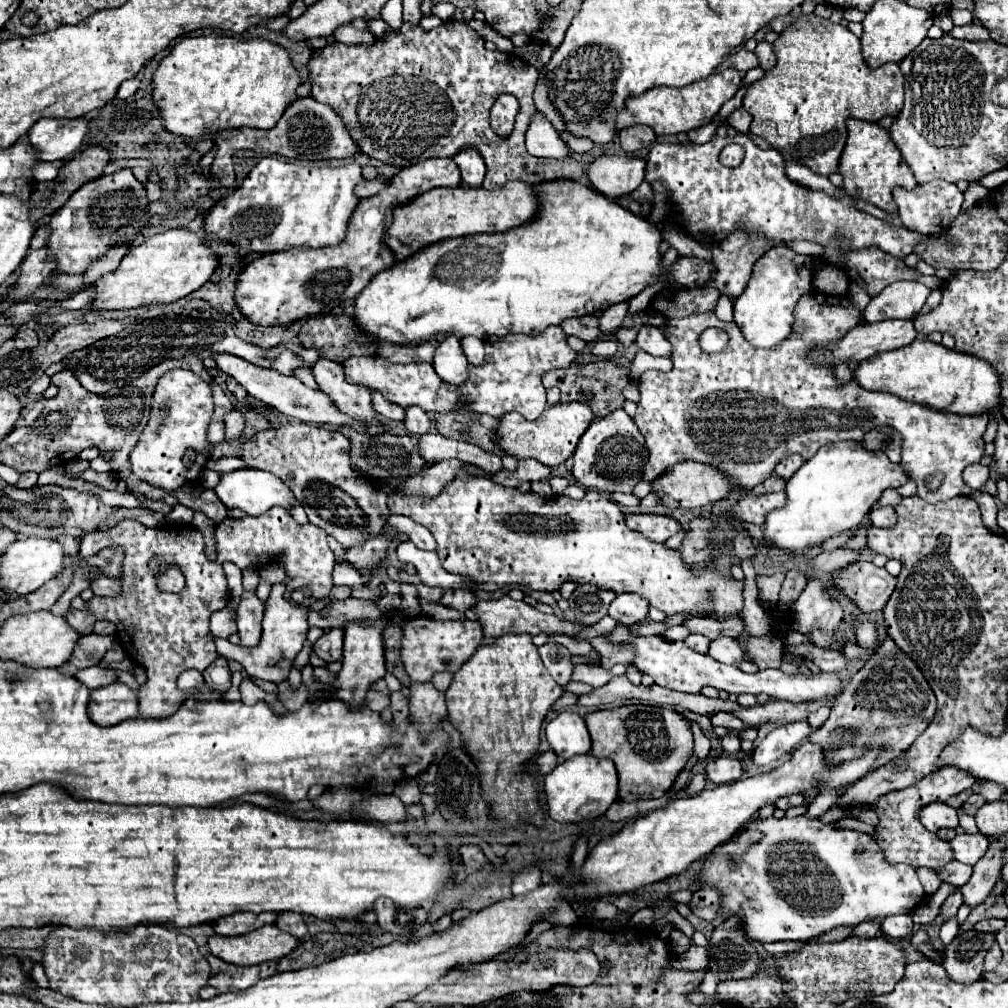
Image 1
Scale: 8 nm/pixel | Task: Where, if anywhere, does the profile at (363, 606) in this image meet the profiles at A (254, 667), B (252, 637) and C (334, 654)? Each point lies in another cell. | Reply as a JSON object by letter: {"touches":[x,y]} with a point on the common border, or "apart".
{"A":{"touches":[306,618]},"B":"apart","C":{"touches":[334,627]}}

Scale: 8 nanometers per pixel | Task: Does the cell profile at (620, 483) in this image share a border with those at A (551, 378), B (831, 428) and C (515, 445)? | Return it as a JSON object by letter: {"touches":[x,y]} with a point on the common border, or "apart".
{"A":{"touches":[609,413]},"B":{"touches":[644,445]},"C":{"touches":[582,435]}}

